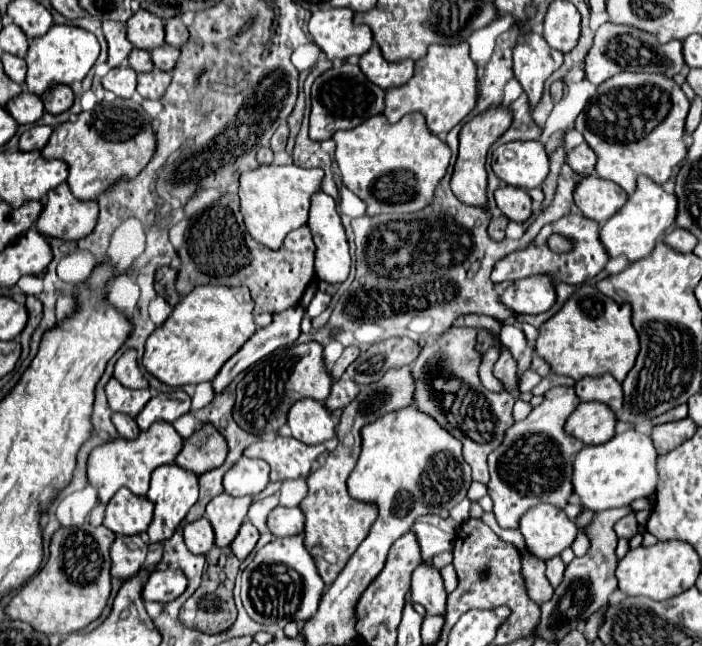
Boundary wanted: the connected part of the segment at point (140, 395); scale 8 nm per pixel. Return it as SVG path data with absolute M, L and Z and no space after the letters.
M111 378L107 382L105 394L107 394L109 406L111 406L113 412L123 412L123 414L129 414L133 418L143 410L143 406L151 398L151 390L149 388L131 390L131 388L125 388L123 384L119 384L115 378Z

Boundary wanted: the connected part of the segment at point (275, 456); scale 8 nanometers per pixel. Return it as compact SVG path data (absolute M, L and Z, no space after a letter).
M275 436L273 440L259 440L245 450L247 458L261 458L271 466L271 480L289 480L289 478L307 478L311 472L313 462L325 452L325 446L307 446L295 438L281 438Z

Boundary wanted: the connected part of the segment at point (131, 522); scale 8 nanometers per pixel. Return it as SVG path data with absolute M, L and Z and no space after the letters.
M121 488L105 506L103 526L121 536L133 536L147 532L153 518L153 504L143 496L133 496L127 488Z

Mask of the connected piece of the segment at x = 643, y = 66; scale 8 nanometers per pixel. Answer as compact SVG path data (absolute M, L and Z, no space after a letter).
M605 22L603 26L597 28L595 44L591 46L585 58L585 74L593 84L601 84L619 72L657 72L657 74L665 74L667 78L673 78L675 74L683 72L683 68L685 68L685 60L679 40L661 44L649 32L643 32L633 26L613 24L613 22Z

